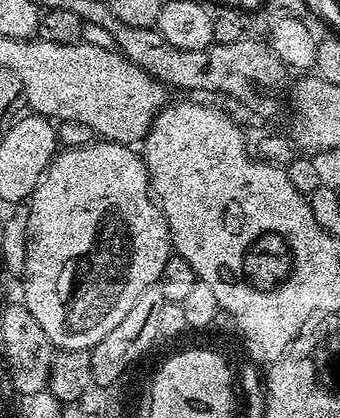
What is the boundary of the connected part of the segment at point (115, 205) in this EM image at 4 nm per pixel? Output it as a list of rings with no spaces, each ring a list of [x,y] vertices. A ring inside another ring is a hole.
[[[106,139],[91,140],[95,141],[89,142],[88,145],[75,145],[72,149],[60,148],[52,159],[51,166],[47,168],[43,173],[43,178],[39,180],[39,186],[31,192],[29,198],[28,227],[30,232],[25,272],[27,282],[23,285],[21,301],[27,306],[33,319],[37,319],[37,323],[41,323],[45,335],[49,335],[49,339],[60,350],[92,349],[94,345],[101,343],[101,339],[105,339],[105,335],[109,335],[109,331],[113,331],[113,327],[117,327],[117,323],[121,323],[121,319],[125,319],[125,315],[129,315],[133,303],[137,303],[137,299],[141,299],[141,291],[145,291],[151,285],[159,284],[161,271],[165,271],[165,263],[173,255],[171,229],[167,225],[158,200],[151,192],[151,181],[147,177],[147,162],[130,145],[122,145]]]

